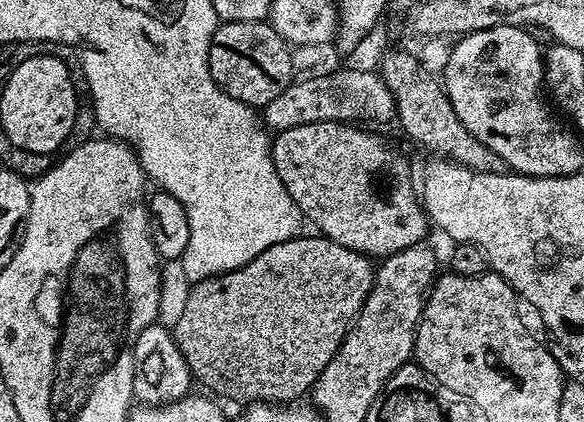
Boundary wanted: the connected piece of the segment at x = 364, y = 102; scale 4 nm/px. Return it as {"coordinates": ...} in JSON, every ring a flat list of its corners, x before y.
{"coordinates":[[345,68,342,72,333,72,330,76,310,75,308,78,294,79,292,84,279,94,270,104,265,105,263,109,263,123,270,133,276,134,285,132,288,128,295,126,307,126,311,122,320,120,340,120,342,122,357,122,362,116,365,120,390,120,394,119,397,103,380,75,376,71,364,72,361,68]]}

